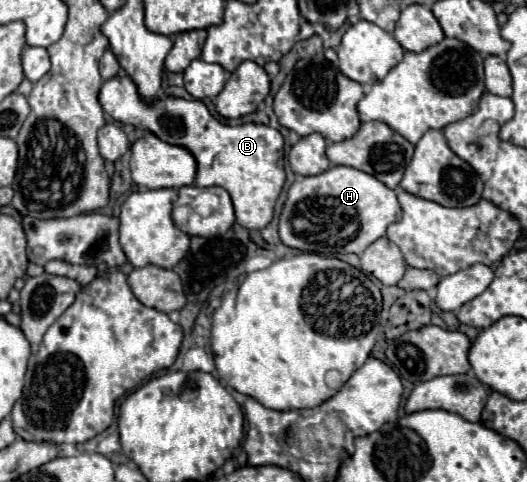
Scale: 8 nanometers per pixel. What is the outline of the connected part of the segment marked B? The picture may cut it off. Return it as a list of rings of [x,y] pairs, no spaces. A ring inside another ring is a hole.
[[[116,75],[102,83],[98,93],[98,101],[102,109],[116,121],[136,125],[140,129],[148,129],[166,143],[186,147],[198,163],[196,185],[224,187],[234,203],[236,223],[246,229],[264,229],[274,217],[274,205],[282,193],[286,183],[284,173],[284,141],[282,135],[266,125],[246,123],[246,125],[224,125],[216,121],[202,101],[186,101],[166,97],[162,101],[154,101],[146,105],[138,93],[136,85],[128,75]]]

